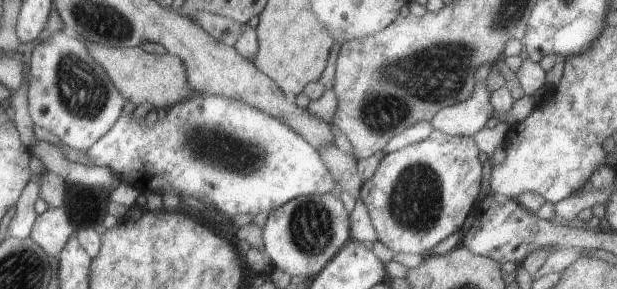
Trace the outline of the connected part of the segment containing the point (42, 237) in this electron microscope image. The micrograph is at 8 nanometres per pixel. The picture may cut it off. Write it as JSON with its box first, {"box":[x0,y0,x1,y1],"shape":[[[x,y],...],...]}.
{"box":[30,207,75,257],"shape":[[[65,207],[49,208],[36,217],[30,238],[47,253],[49,257],[58,257],[65,243],[75,233],[74,227],[67,219]]]}

